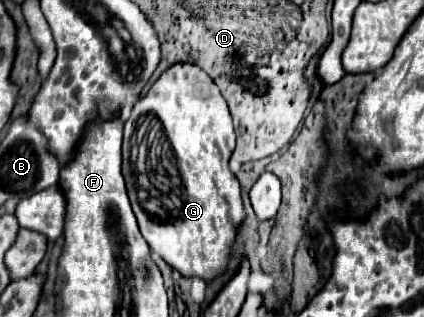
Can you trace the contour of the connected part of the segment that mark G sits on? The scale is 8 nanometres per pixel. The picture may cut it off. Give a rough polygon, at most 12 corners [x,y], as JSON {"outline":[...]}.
{"outline":[[170,65],[124,125],[150,249],[210,281],[244,219],[210,75]]}

